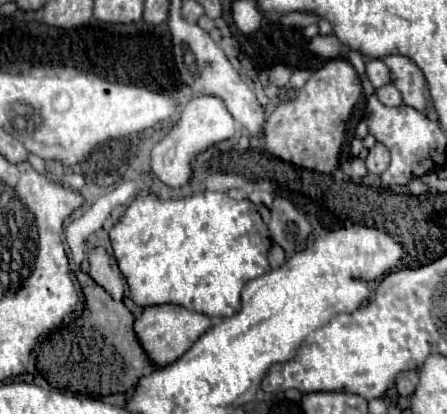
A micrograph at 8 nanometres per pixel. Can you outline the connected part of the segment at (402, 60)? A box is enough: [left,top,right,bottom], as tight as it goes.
[383,54,425,112]

